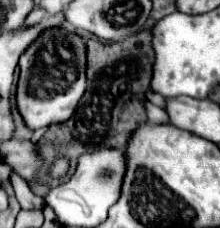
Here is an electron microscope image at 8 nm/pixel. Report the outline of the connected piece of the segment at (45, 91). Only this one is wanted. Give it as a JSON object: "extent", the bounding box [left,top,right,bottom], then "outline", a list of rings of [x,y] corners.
{"extent":[16,29,86,131],"outline":[[[64,29],[44,31],[20,57],[20,77],[16,85],[16,107],[28,129],[36,131],[72,117],[86,89],[86,49],[84,39]]]}

